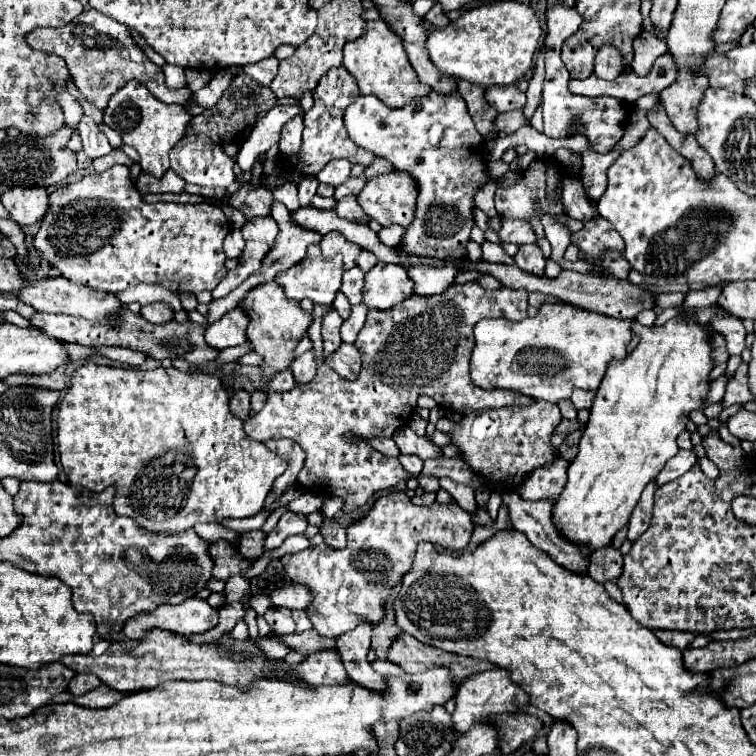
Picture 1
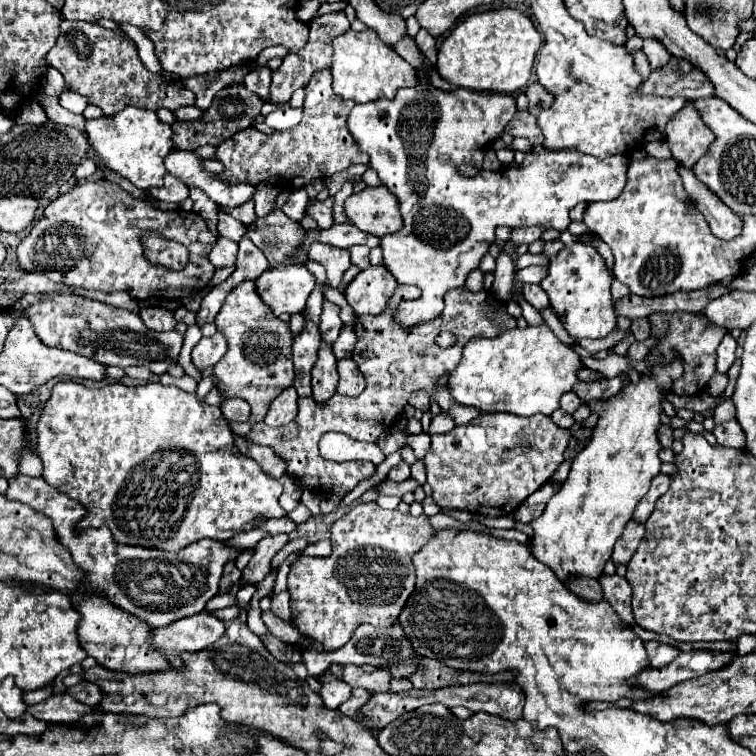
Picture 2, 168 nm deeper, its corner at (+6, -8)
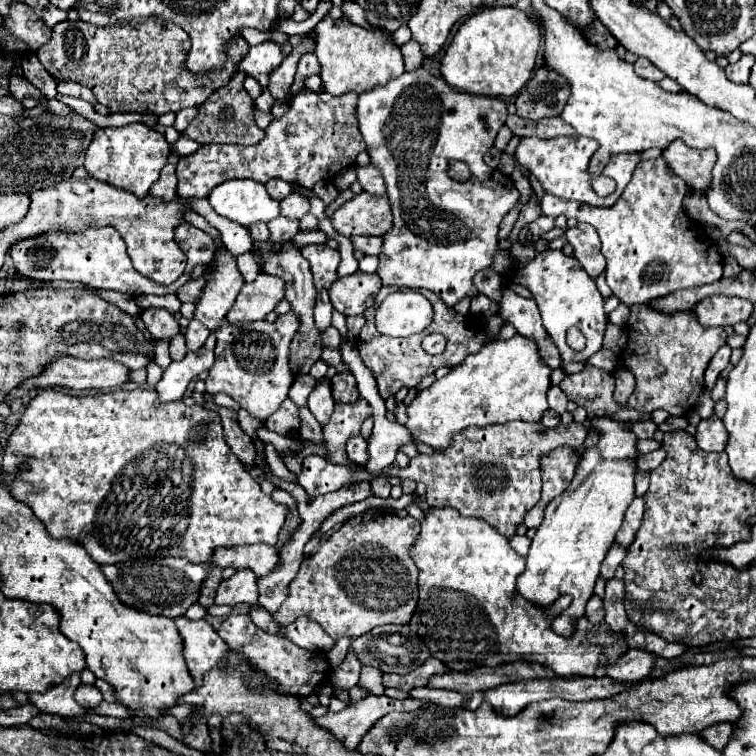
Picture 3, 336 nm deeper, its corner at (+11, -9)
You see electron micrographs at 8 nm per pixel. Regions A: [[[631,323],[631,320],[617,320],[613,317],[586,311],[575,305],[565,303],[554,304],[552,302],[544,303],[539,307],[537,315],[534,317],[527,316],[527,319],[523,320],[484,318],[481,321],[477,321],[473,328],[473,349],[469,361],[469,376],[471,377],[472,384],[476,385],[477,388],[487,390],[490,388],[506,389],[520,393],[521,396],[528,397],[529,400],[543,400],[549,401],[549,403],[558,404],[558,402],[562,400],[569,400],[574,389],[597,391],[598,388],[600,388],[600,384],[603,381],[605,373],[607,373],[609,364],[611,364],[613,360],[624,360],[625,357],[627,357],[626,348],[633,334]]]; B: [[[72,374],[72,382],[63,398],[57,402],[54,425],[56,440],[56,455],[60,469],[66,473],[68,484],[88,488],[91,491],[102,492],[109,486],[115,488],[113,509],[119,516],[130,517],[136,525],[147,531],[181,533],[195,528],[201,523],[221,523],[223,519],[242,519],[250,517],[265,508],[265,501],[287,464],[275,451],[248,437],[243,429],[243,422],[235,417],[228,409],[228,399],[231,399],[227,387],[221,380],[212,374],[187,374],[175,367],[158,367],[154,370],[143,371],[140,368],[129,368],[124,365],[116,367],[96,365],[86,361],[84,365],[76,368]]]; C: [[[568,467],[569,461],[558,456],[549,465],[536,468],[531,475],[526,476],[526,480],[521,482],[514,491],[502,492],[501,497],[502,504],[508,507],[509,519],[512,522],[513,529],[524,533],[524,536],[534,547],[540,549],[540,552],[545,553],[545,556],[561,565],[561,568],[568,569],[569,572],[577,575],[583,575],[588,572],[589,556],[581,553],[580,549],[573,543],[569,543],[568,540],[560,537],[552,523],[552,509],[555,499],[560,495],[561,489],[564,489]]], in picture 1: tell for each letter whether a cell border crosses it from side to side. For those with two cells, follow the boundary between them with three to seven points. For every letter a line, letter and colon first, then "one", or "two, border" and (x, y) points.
A: one
B: one
C: two, border (515, 489), (524, 499), (547, 498), (553, 502)

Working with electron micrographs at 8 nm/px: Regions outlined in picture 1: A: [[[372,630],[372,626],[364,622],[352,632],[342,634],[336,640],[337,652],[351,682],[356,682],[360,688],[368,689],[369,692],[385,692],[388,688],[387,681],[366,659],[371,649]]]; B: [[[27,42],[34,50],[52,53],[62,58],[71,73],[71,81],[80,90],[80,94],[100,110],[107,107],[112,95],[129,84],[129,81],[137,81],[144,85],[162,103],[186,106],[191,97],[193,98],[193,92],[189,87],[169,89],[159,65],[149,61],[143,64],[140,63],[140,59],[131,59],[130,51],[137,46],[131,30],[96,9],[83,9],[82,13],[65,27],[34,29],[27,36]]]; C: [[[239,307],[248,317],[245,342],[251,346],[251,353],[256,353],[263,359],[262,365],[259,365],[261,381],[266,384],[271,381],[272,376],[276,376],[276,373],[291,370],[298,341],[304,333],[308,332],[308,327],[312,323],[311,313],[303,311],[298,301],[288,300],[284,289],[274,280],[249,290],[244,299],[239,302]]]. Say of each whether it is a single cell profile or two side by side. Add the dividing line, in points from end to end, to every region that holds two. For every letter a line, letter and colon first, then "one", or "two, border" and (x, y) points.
A: one
B: one
C: one

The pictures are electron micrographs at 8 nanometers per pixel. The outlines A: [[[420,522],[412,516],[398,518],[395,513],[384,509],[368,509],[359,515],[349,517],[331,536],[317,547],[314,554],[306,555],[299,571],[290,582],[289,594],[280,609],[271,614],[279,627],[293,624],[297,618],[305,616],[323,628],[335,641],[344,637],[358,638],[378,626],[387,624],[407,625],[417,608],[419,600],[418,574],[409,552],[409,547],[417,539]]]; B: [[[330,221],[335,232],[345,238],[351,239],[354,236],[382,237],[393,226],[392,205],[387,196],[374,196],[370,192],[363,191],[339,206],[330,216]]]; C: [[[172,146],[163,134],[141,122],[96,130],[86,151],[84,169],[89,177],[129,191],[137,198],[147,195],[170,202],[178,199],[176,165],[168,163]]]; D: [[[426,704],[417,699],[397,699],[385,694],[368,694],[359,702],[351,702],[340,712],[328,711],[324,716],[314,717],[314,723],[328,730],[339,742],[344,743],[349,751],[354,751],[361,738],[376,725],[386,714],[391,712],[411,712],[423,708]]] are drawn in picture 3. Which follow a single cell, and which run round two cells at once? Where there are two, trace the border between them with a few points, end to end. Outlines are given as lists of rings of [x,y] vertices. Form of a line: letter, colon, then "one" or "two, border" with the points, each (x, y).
A: one
B: one
C: two, border (167, 162), (160, 170), (158, 178), (150, 186), (149, 194)
D: one

